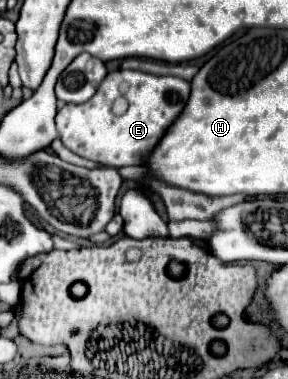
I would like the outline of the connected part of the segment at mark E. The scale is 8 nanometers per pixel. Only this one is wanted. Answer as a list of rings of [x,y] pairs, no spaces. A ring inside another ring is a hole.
[[[137,70],[109,72],[91,100],[87,100],[85,104],[67,104],[57,112],[57,130],[59,130],[61,142],[71,152],[75,152],[75,154],[79,154],[83,158],[95,160],[95,162],[99,162],[103,166],[113,166],[113,168],[141,166],[145,162],[145,158],[149,156],[149,152],[153,152],[153,148],[159,144],[159,140],[163,138],[167,128],[183,112],[183,108],[185,108],[185,104],[189,100],[189,92],[191,92],[191,84],[187,80],[183,80],[183,78],[177,78],[177,76],[155,76],[155,74],[137,72]],[[119,96],[127,98],[129,108],[127,108],[125,114],[115,116],[111,112],[111,108],[113,108],[113,102]]]

